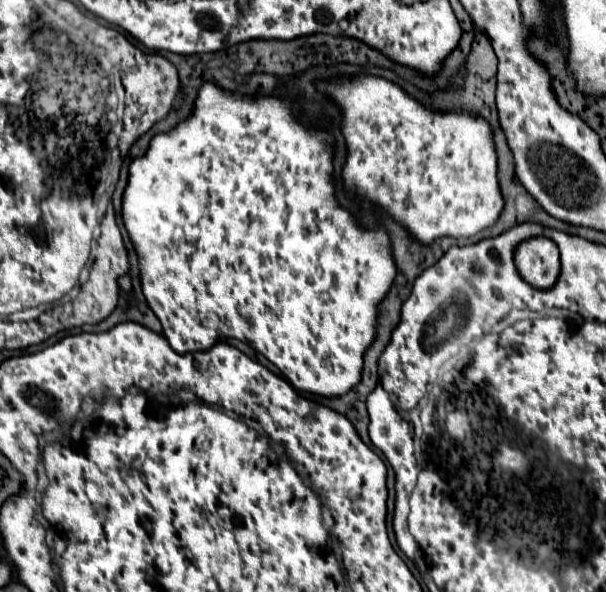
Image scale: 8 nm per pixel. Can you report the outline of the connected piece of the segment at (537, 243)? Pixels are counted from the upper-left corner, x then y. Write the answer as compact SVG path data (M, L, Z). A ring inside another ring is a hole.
M537 237L523 241L515 249L515 265L527 283L547 289L559 275L559 251L551 239Z

